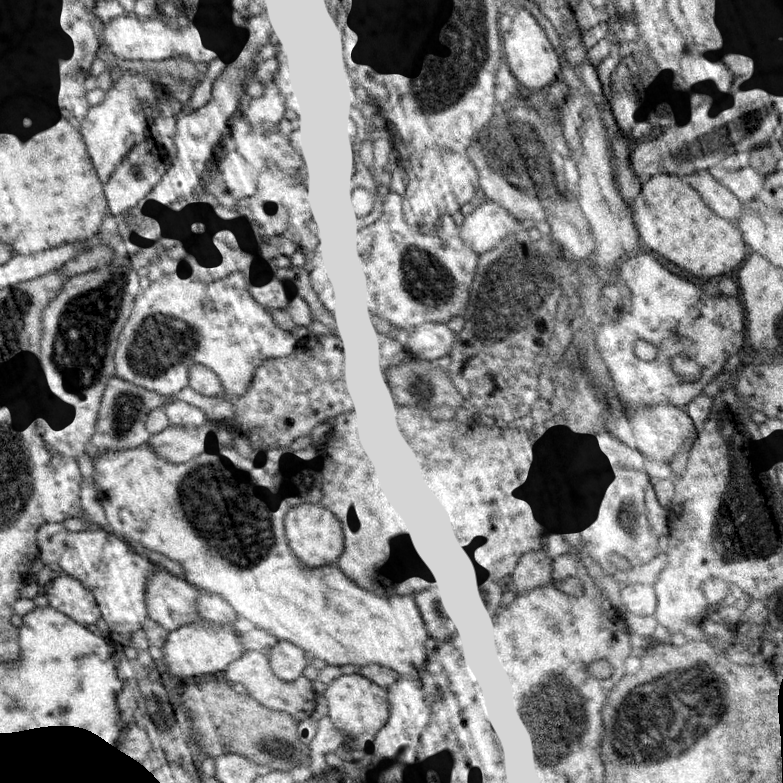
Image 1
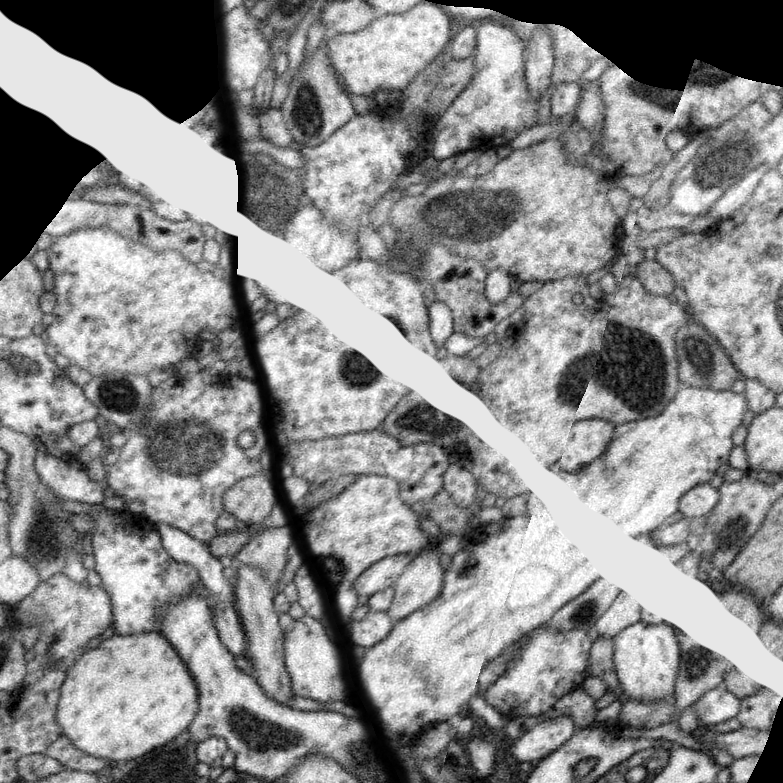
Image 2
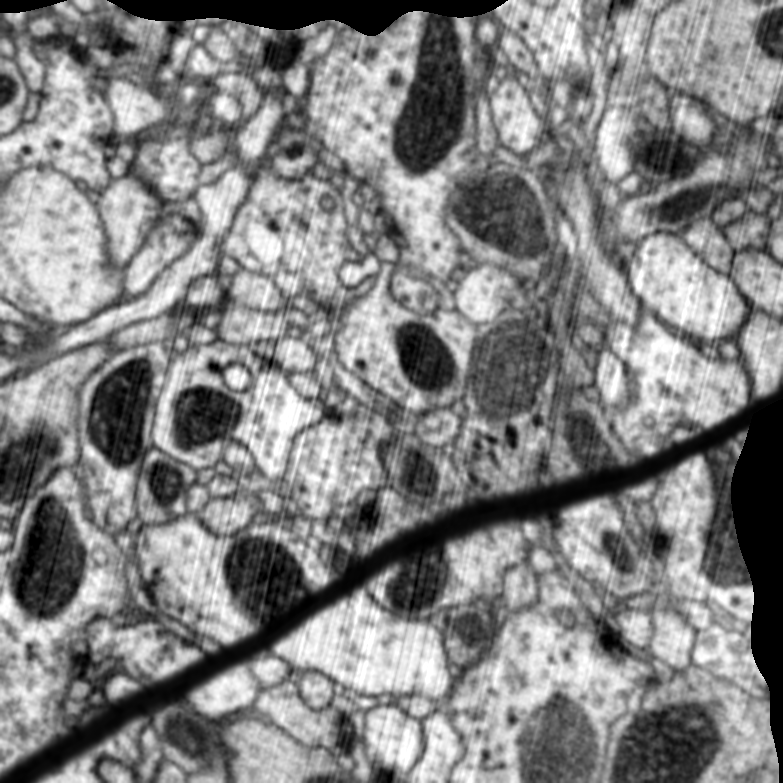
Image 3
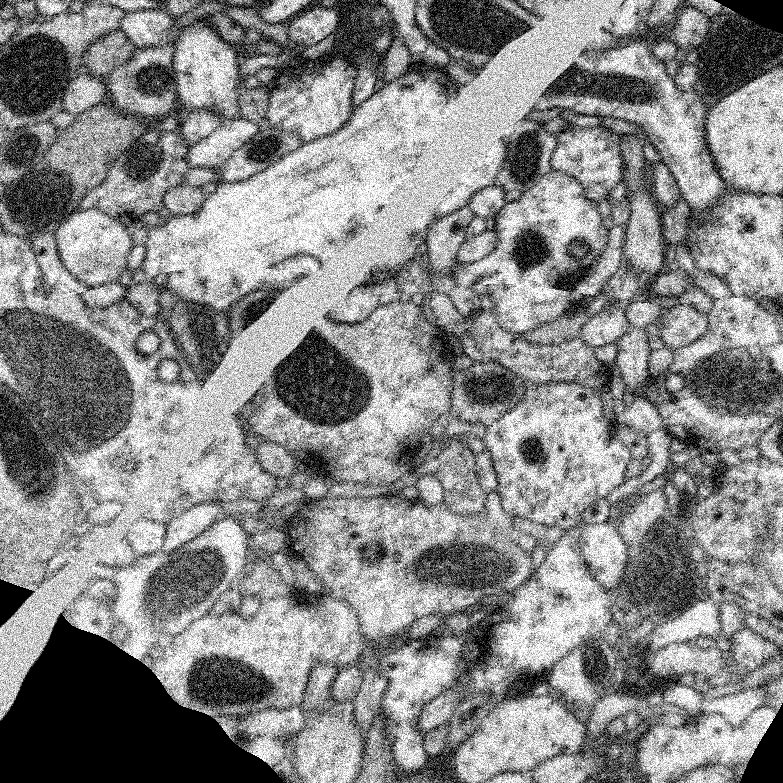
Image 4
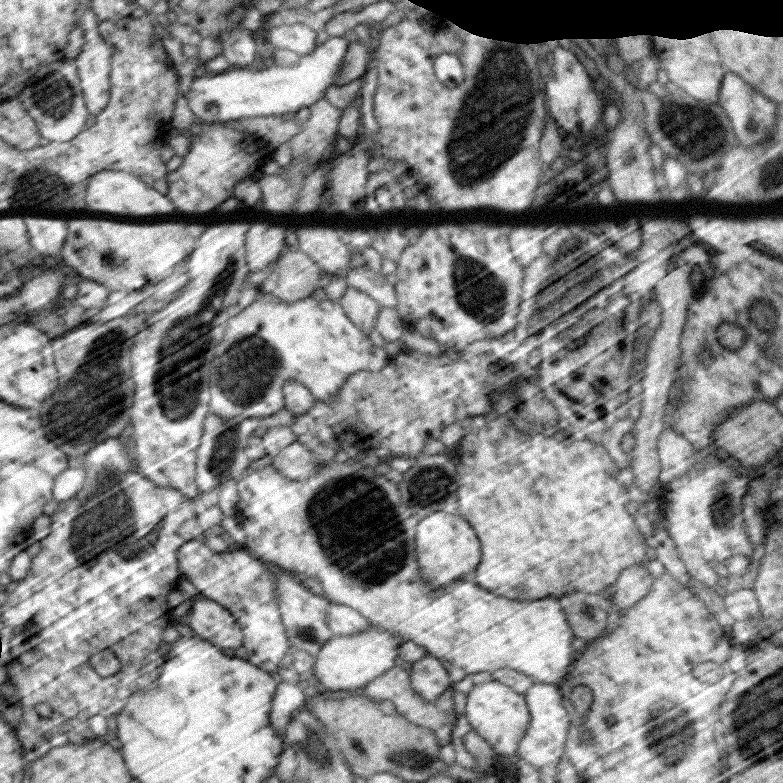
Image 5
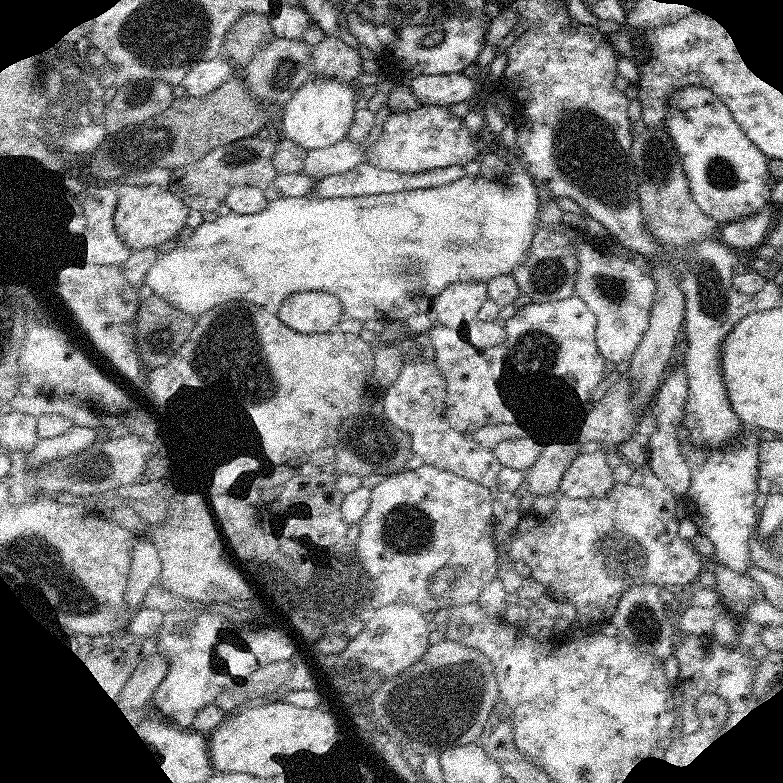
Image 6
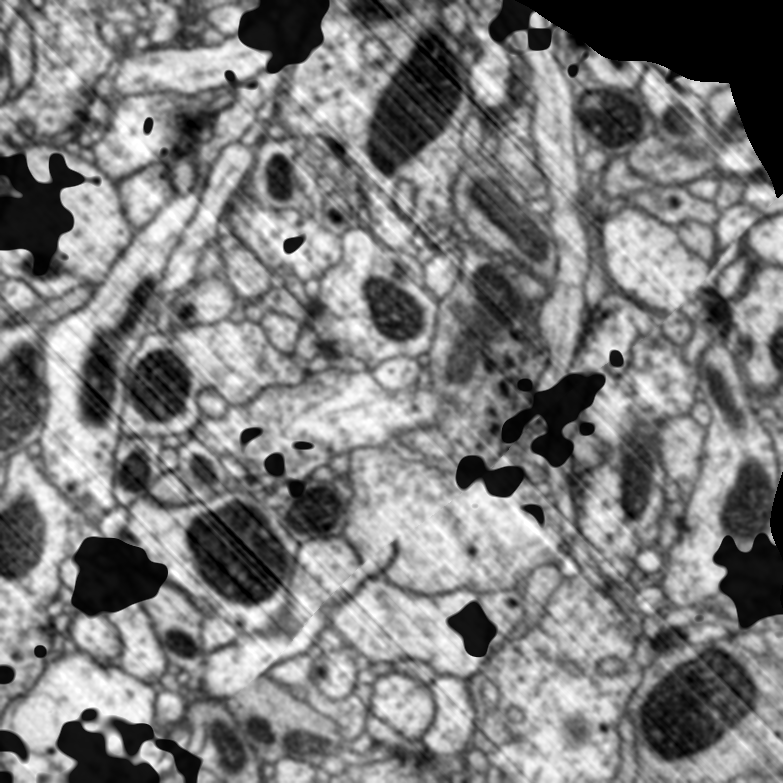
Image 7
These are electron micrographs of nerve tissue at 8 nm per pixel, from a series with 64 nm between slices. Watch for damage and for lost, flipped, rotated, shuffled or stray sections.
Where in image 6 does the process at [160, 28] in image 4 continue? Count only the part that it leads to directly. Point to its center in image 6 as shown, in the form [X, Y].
[287, 22]

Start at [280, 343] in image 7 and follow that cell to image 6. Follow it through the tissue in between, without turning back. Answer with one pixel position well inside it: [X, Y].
[519, 453]

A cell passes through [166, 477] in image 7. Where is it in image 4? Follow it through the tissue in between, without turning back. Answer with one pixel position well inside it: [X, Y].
[446, 235]

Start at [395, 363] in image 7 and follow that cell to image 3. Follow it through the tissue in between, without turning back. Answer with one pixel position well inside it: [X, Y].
[436, 429]

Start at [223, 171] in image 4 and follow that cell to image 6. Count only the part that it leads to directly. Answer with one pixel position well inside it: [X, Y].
[362, 179]

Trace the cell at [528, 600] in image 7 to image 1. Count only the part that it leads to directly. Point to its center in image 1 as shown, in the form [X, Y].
[534, 569]

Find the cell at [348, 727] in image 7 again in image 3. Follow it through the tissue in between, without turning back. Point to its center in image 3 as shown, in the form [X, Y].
[331, 730]

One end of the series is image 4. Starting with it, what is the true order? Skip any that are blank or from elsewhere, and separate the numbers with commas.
4, 2, 6, 3, 1, 5, 7

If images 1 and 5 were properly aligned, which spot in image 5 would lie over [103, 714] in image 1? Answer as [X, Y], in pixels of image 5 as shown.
[252, 742]

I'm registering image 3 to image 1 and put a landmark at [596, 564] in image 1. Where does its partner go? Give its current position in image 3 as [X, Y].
[584, 589]

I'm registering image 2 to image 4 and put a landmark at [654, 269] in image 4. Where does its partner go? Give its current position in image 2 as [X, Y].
[244, 558]

